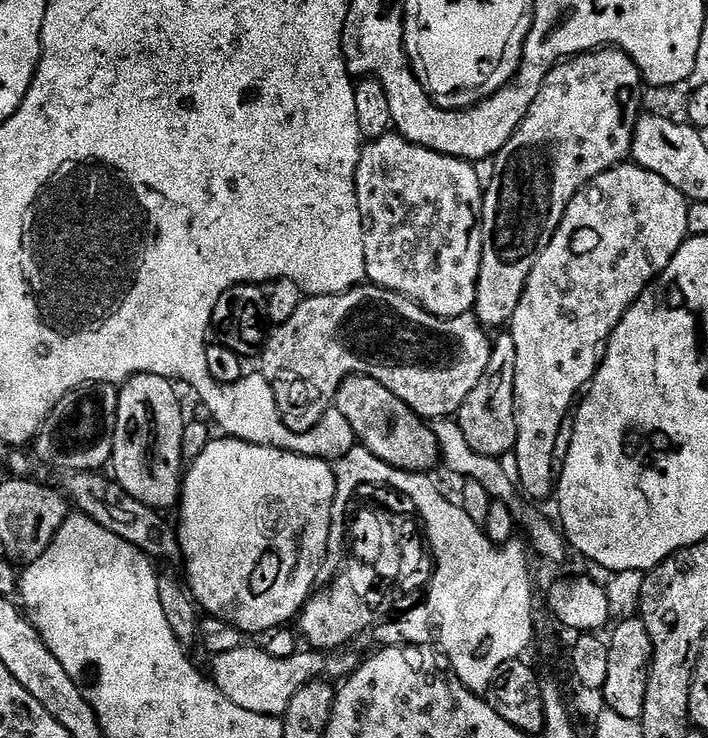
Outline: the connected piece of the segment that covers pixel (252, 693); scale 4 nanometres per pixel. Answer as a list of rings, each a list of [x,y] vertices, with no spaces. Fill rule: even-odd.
[[[241,646],[238,650],[226,650],[226,654],[212,656],[212,672],[210,679],[216,689],[234,706],[242,706],[242,710],[254,710],[254,714],[283,717],[290,706],[290,698],[302,690],[302,686],[311,680],[321,678],[347,678],[360,667],[362,656],[352,650],[336,650],[329,654],[324,650],[297,650],[290,658],[274,658],[264,652],[263,647],[248,648]]]

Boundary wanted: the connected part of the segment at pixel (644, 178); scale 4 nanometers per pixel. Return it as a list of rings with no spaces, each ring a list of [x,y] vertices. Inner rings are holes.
[[[635,162],[618,164],[590,181],[574,197],[550,246],[538,254],[538,262],[534,262],[534,270],[530,270],[526,278],[518,310],[514,310],[510,321],[514,350],[518,350],[514,374],[518,426],[514,476],[529,501],[543,502],[551,492],[553,495],[554,481],[558,476],[553,461],[559,427],[573,411],[578,393],[595,376],[596,369],[600,367],[602,349],[612,337],[618,322],[622,322],[626,310],[630,310],[632,303],[648,289],[649,284],[666,270],[676,251],[689,239],[689,205],[688,197],[674,190],[666,178],[658,178],[658,174],[638,167]]]

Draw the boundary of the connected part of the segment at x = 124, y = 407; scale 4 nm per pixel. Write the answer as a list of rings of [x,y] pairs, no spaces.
[[[150,374],[132,376],[129,380],[123,381],[119,389],[116,433],[110,461],[114,478],[124,487],[126,494],[157,510],[175,509],[179,505],[182,473],[186,468],[186,462],[182,458],[182,430],[186,423],[186,415],[184,416],[183,410],[180,409],[180,400],[172,388],[175,388],[173,381]]]

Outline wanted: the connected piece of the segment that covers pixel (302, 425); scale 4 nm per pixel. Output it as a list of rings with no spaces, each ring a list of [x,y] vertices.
[[[365,282],[359,284],[356,288],[339,292],[336,296],[308,296],[301,299],[298,310],[294,310],[292,317],[284,324],[271,329],[262,349],[262,357],[264,356],[263,379],[274,390],[274,398],[276,399],[282,422],[286,422],[286,426],[290,426],[290,430],[295,432],[305,432],[318,423],[325,412],[333,407],[338,386],[348,376],[369,376],[378,382],[382,382],[382,386],[386,386],[386,390],[390,390],[398,398],[402,398],[402,402],[406,402],[406,406],[410,406],[410,410],[414,410],[417,416],[425,421],[435,422],[441,418],[455,417],[459,413],[462,402],[466,402],[470,390],[474,390],[474,386],[478,386],[478,382],[486,374],[486,370],[490,366],[491,353],[492,340],[476,315],[469,314],[458,318],[438,318],[434,314],[430,314],[422,306],[415,304],[414,301],[407,300],[402,294],[379,288],[377,284],[371,282]]]

